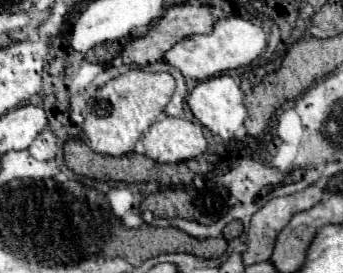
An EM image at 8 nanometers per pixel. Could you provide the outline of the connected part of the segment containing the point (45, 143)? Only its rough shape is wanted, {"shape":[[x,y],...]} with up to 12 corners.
{"shape":[[49,129],[41,131],[29,145],[39,161],[57,155],[57,139]]}

